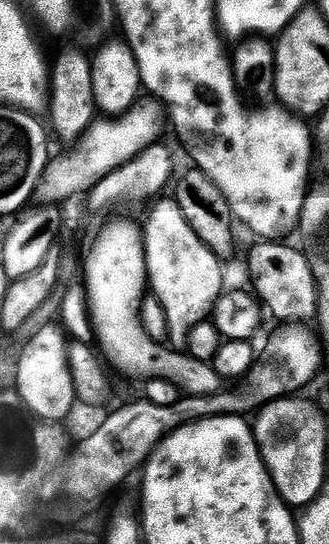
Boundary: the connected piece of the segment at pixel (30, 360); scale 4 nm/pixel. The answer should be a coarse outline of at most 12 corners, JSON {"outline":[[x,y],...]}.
{"outline":[[66,333],[34,335],[16,369],[19,400],[41,422],[78,401]]}

